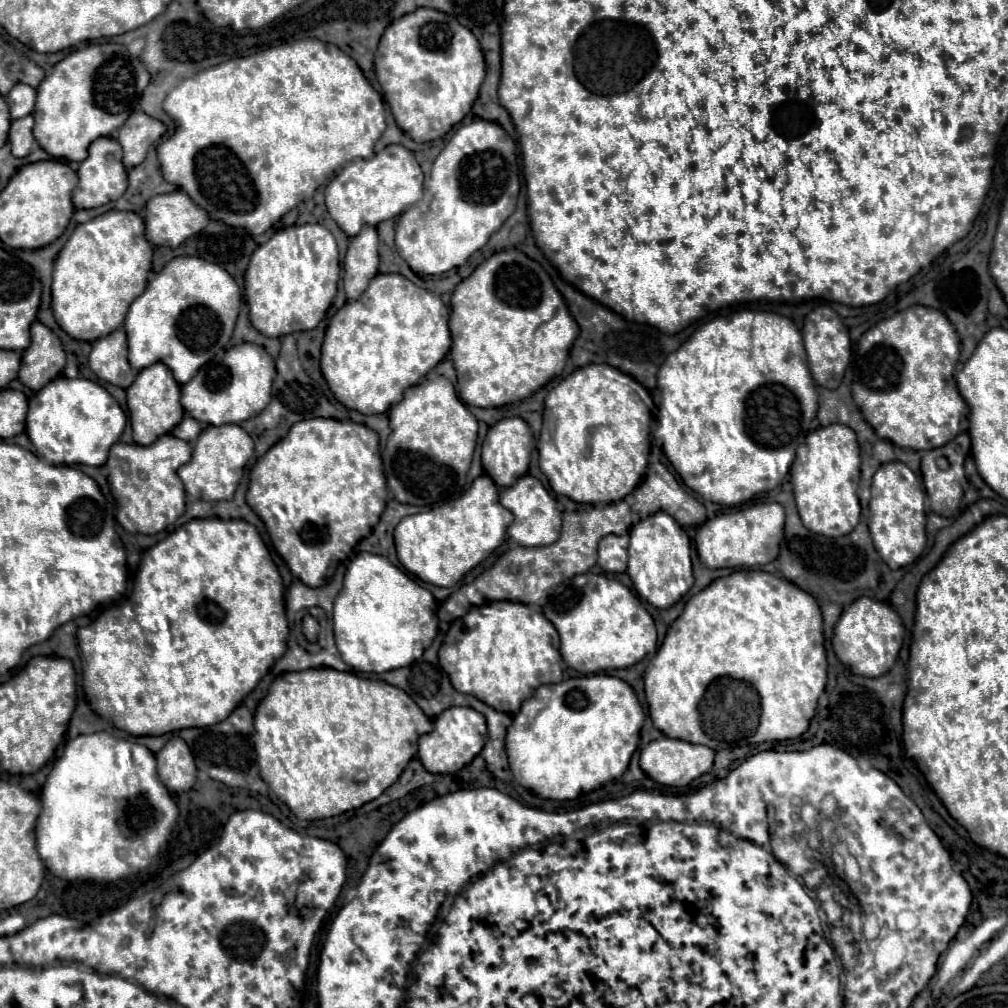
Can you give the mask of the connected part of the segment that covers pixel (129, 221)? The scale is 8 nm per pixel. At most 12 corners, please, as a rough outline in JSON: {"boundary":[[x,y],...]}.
{"boundary":[[131,211],[75,227],[53,315],[79,341],[123,325],[153,245]]}

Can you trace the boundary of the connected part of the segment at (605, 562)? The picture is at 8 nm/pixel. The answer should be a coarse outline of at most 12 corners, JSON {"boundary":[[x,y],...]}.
{"boundary":[[629,537],[599,541],[599,567],[605,573],[627,569]]}

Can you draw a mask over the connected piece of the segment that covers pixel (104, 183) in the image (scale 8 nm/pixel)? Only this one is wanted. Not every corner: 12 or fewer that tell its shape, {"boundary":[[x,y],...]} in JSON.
{"boundary":[[95,139],[79,165],[77,209],[117,201],[127,189],[123,149]]}

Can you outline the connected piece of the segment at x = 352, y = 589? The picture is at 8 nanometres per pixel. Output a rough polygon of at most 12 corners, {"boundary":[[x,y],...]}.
{"boundary":[[359,553],[333,631],[355,671],[407,667],[437,601],[387,557]]}

